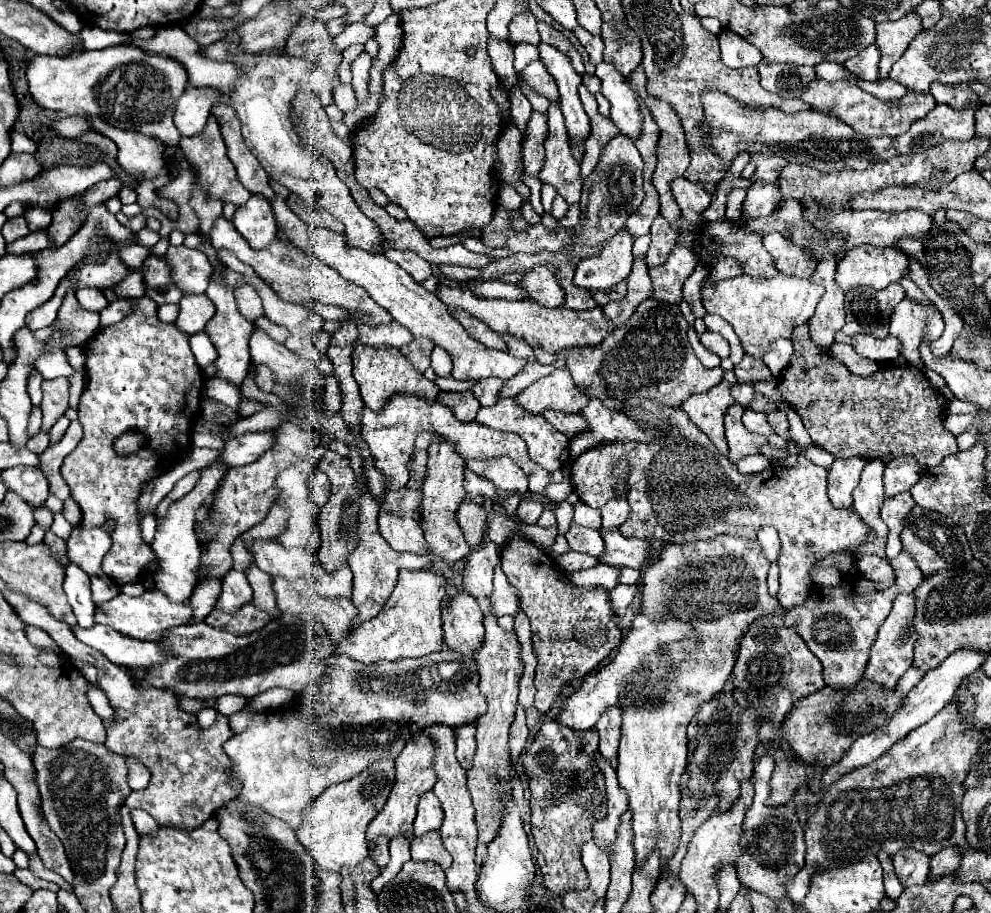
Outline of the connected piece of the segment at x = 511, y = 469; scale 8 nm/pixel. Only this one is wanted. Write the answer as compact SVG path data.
M508 456L466 460L466 468L470 468L478 476L492 480L494 486L502 492L512 492L512 494L526 494L528 492L528 480L524 476L524 472Z

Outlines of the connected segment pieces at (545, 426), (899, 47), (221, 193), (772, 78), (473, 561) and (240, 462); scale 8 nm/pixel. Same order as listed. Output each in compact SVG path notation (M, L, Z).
M504 398L504 400L498 400L490 408L480 408L478 416L476 416L476 422L484 424L488 428L498 428L498 430L504 430L504 432L516 432L516 434L520 434L522 440L528 446L530 460L536 462L536 464L540 464L548 472L560 470L566 464L566 460L568 460L568 438L562 432L554 434L558 430L554 430L552 424L546 422L542 416L528 414L528 410L520 408L520 404L516 402L516 398Z
M916 12L906 14L896 22L882 22L876 26L876 46L882 52L880 60L880 80L888 78L894 62L902 58L908 44L922 32L922 22Z
M214 116L208 118L206 122L206 128L202 130L200 136L194 136L194 138L182 138L180 140L180 150L184 152L186 160L190 162L192 166L192 172L196 174L196 180L198 180L198 186L202 188L202 192L210 198L210 200L222 200L222 202L232 202L236 206L244 206L244 202L248 202L250 198L250 192L240 184L238 176L236 176L236 170L232 166L232 162L228 160L226 156L226 144L220 136L220 128L218 128L218 122Z
M760 62L758 72L762 88L782 98L798 98L804 92L804 86L816 78L816 70L812 66L796 64Z
M482 542L480 548L468 556L464 584L474 598L486 598L492 594L496 564L500 564L500 548L494 542Z
M254 432L254 434L244 434L244 436L238 436L238 438L230 438L226 442L226 446L220 450L220 462L224 466L224 474L226 470L232 470L232 468L240 468L240 466L246 466L250 462L256 462L260 458L260 454L264 454L264 450L268 450L272 446L272 432Z

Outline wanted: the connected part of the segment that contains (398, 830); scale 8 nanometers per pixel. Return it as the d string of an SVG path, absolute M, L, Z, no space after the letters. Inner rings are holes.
M420 736L418 740L408 740L400 756L396 758L396 782L392 786L392 792L382 808L382 812L370 822L366 830L368 846L374 846L374 840L380 836L386 836L388 840L394 840L398 836L404 836L408 840L414 838L414 816L416 816L416 804L420 794L426 790L432 790L432 784L436 782L436 774L432 772L432 756L434 748L430 744L430 738Z

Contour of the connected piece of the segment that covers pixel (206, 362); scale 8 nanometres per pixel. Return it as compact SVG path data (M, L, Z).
M206 332L190 336L190 348L192 348L196 364L200 368L206 368L206 366L210 366L216 360L216 352L212 352L212 342L210 342Z

